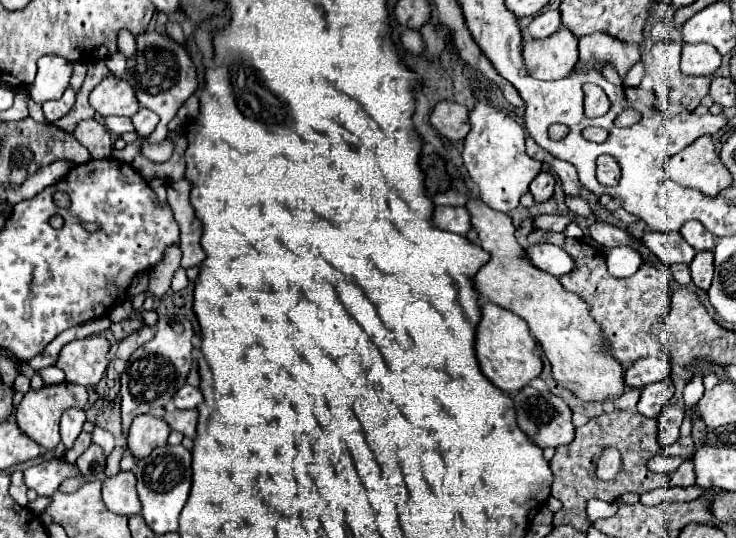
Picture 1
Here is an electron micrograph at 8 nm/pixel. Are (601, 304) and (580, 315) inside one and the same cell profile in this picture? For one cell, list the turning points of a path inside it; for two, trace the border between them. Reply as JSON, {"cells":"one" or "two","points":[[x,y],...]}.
{"cells":"two","points":[[560,282],[566,290],[577,294],[588,302],[591,306],[592,316],[596,319],[596,322],[600,323],[602,332],[610,345]]}

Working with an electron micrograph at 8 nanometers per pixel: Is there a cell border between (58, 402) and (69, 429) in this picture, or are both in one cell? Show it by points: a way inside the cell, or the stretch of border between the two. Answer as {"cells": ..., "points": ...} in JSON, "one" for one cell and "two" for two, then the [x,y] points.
{"cells":"two","points":[[61,442],[59,423],[62,414],[66,410],[68,410],[69,407],[81,409],[85,408]]}

